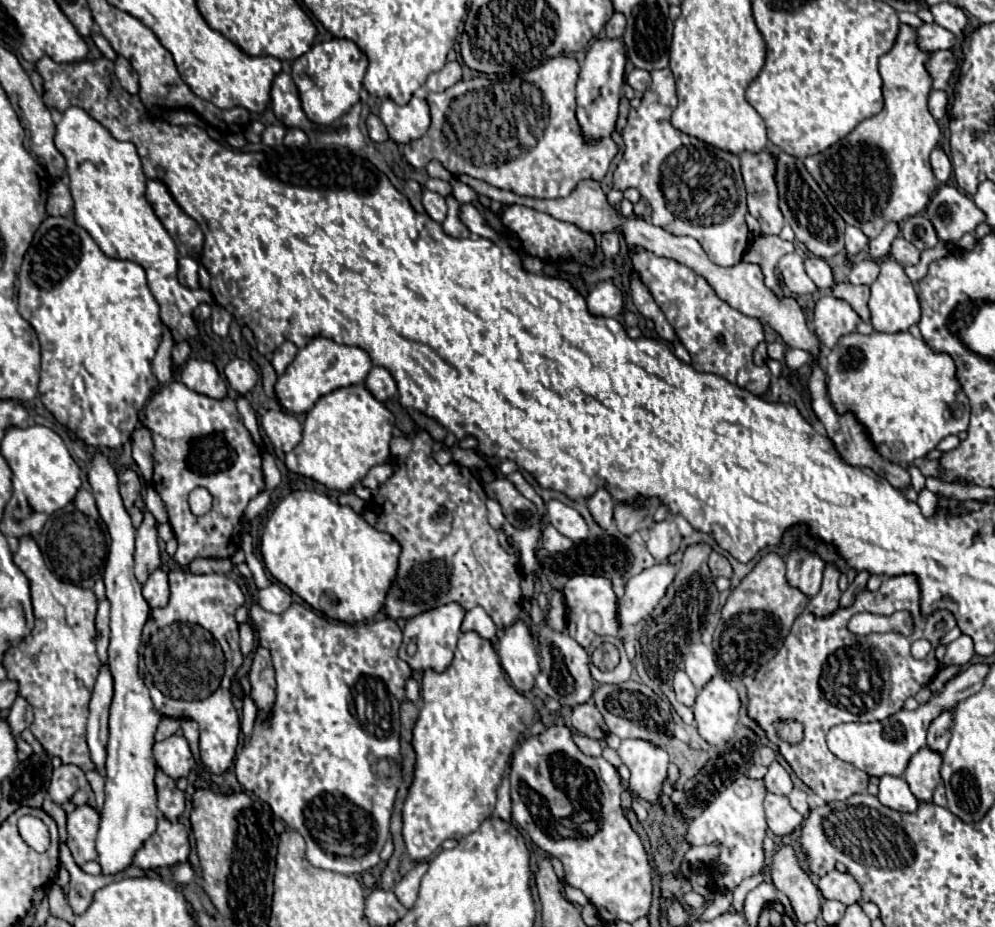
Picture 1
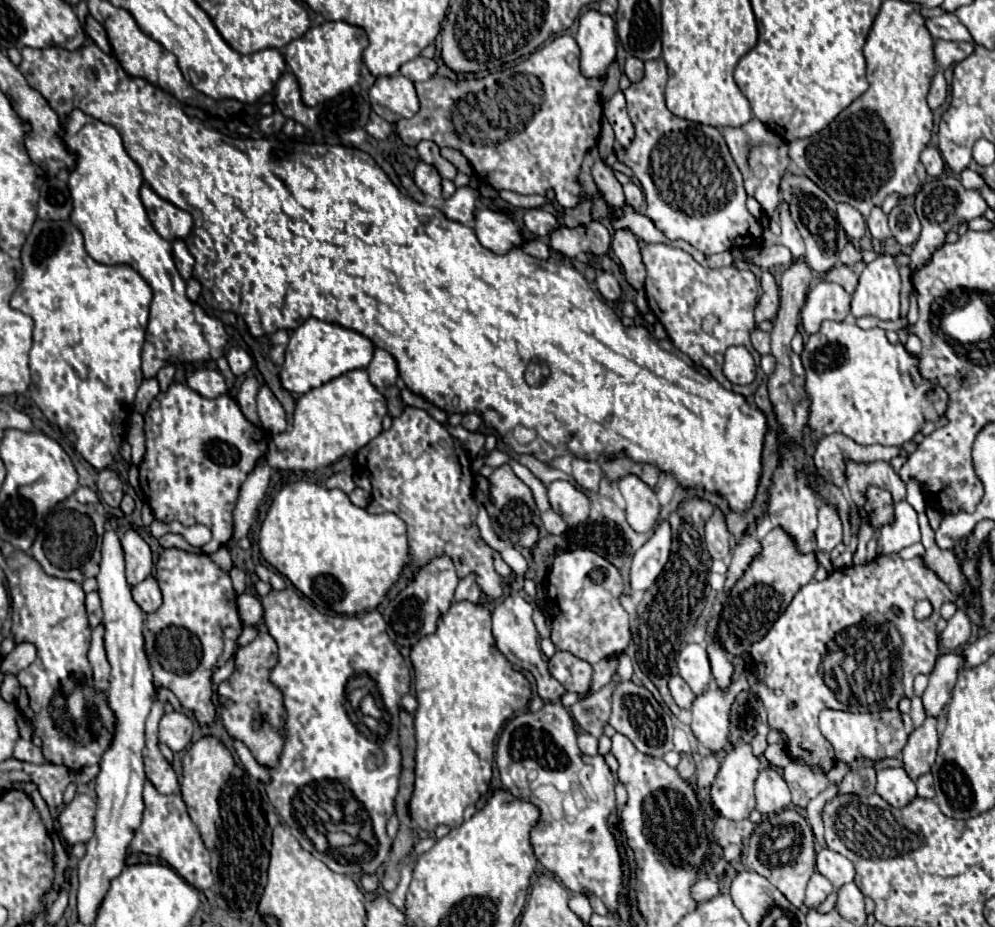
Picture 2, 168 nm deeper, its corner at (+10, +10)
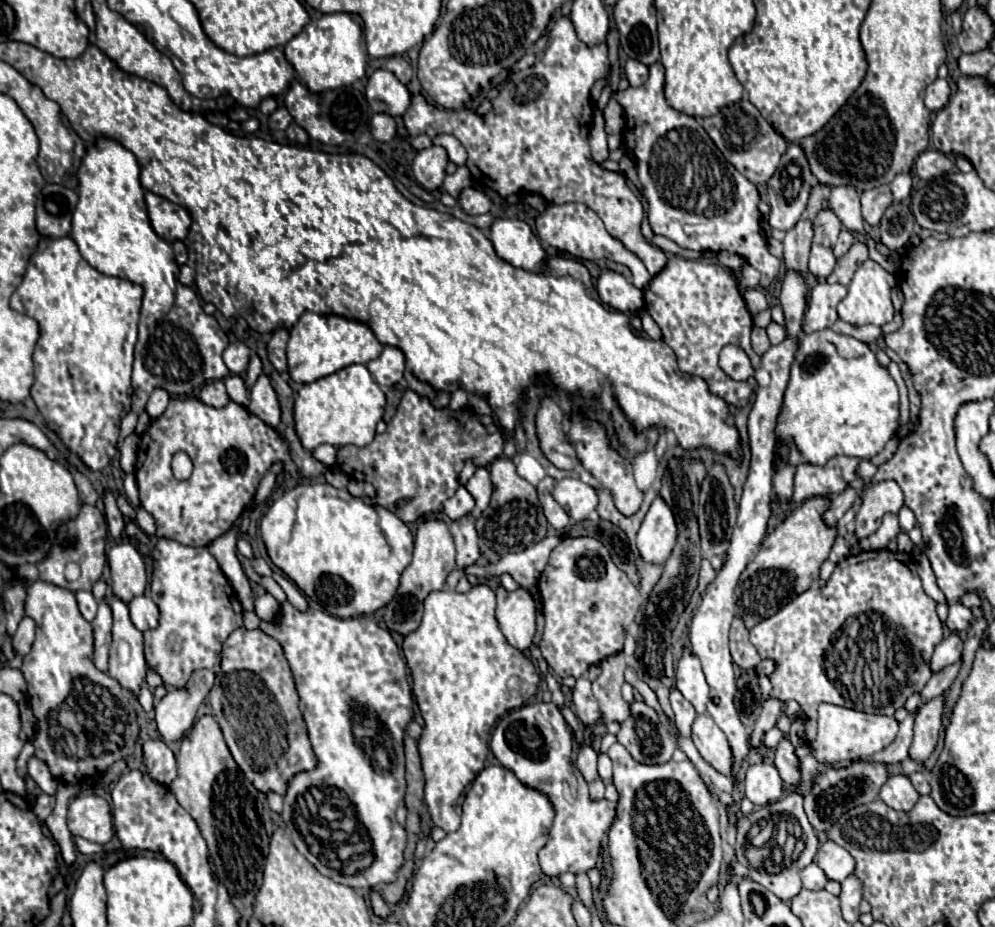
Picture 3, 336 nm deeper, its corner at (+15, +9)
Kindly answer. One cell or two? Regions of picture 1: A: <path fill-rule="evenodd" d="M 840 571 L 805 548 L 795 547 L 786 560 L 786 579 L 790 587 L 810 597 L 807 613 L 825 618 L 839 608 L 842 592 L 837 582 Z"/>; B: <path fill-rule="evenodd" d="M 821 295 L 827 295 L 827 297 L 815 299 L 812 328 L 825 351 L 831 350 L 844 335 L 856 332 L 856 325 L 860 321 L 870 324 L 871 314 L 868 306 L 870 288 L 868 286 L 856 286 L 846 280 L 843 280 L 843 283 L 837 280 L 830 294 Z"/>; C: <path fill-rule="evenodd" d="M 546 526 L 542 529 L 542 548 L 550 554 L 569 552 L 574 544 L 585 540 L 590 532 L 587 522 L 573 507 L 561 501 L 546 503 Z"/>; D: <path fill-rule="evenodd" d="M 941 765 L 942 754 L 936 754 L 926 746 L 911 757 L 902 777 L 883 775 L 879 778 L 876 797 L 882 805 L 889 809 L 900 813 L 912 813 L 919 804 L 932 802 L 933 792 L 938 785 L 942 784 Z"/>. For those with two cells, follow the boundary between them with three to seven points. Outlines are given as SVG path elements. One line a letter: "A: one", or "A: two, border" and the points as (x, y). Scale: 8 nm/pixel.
A: two, border (826, 565), (822, 572), (819, 590), (810, 598)
B: two, border (829, 294), (842, 298), (861, 320)
C: two, border (547, 523), (551, 524), (574, 543)
D: two, border (901, 778), (910, 791), (920, 803)

